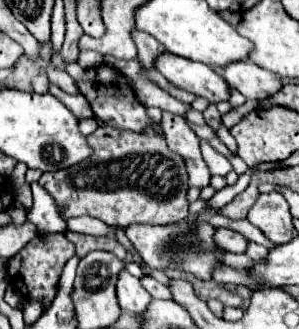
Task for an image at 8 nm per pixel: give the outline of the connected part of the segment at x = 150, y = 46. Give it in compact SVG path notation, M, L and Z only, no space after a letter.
M133 29L133 31L131 31L131 37L133 37L135 45L137 45L141 65L143 65L143 67L147 67L147 69L151 69L151 67L153 67L155 57L157 57L159 53L163 53L163 51L165 51L165 47L163 47L157 39L153 39L151 35L141 33L139 29Z

